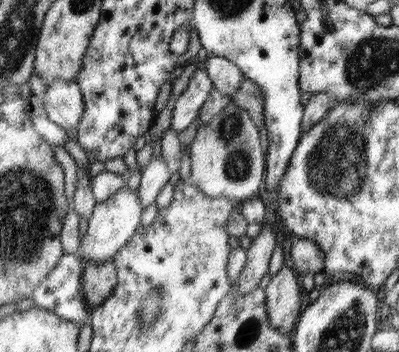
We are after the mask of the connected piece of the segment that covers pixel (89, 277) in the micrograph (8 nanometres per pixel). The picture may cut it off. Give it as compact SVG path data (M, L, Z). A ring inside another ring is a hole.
M111 260L104 264L89 262L85 266L81 277L81 297L93 310L102 305L114 292L118 271Z

